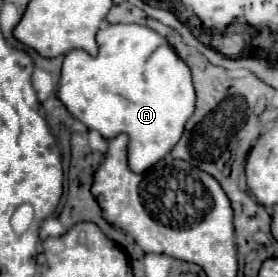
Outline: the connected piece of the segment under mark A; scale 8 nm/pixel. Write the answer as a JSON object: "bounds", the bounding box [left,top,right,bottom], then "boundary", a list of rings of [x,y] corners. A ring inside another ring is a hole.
{"bounds":[58,24,196,174],"boundary":[[[108,24],[104,28],[98,30],[98,54],[96,56],[90,56],[86,54],[84,50],[72,50],[64,56],[64,64],[62,64],[62,78],[60,78],[60,86],[58,86],[58,98],[62,100],[62,104],[68,108],[68,112],[72,116],[78,116],[78,120],[82,124],[86,124],[88,130],[96,130],[100,132],[106,140],[118,136],[120,132],[128,134],[130,142],[128,142],[128,164],[130,164],[130,170],[136,170],[138,174],[142,174],[144,170],[148,170],[150,166],[154,166],[156,162],[160,162],[174,146],[176,142],[180,140],[182,132],[184,132],[184,126],[188,122],[188,118],[194,114],[194,108],[196,108],[196,92],[194,92],[194,86],[192,86],[192,72],[188,68],[188,64],[176,54],[176,50],[168,44],[168,40],[160,34],[156,34],[152,28],[148,26],[140,26],[140,24]]]}

